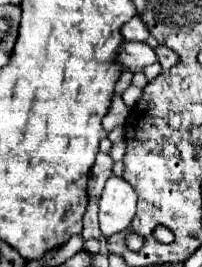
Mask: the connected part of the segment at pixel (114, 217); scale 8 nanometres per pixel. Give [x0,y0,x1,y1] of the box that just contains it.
[100,176,136,238]

